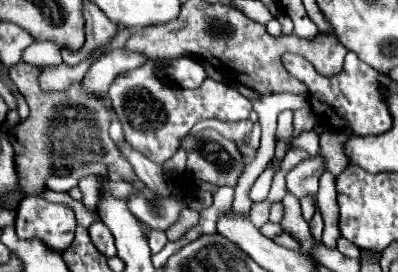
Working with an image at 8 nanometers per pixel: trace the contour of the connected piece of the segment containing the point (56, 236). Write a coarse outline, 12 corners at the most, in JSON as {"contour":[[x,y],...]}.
{"contour":[[24,198],[16,236],[56,252],[74,240],[74,212]]}

